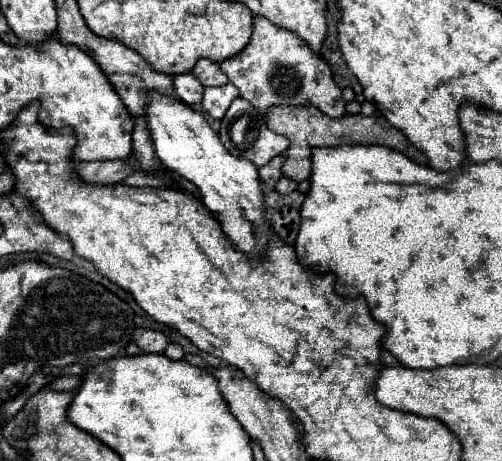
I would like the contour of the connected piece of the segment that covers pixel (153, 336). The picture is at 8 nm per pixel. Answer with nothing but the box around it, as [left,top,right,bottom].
[134,327,170,353]

